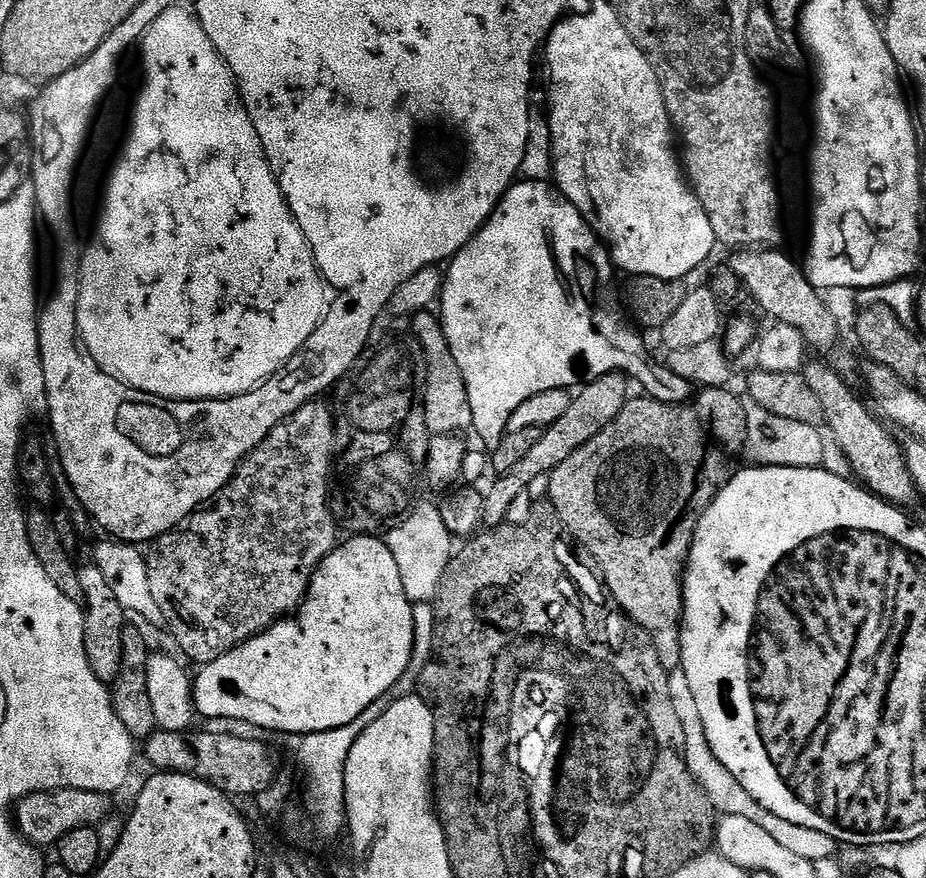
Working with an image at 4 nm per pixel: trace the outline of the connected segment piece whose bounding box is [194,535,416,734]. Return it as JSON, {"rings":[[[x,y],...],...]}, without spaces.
{"rings":[[[353,535],[350,540],[337,543],[336,549],[320,563],[312,576],[312,585],[308,588],[303,604],[300,605],[294,618],[277,620],[265,632],[245,640],[238,648],[230,649],[222,658],[203,665],[194,676],[194,691],[197,713],[208,720],[241,720],[244,724],[253,724],[256,728],[265,728],[268,732],[321,732],[346,726],[366,711],[378,698],[385,696],[392,687],[402,679],[412,661],[412,651],[416,642],[416,623],[412,613],[414,604],[404,593],[402,574],[398,574],[398,562],[390,554],[387,543],[380,536]]]}

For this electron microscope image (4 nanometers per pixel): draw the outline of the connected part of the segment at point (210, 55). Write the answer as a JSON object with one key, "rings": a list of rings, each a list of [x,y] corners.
{"rings":[[[183,6],[167,8],[146,30],[144,39],[138,45],[139,52],[144,77],[140,80],[140,93],[132,108],[132,125],[128,128],[124,149],[108,176],[104,209],[100,212],[100,229],[96,232],[100,245],[89,260],[87,257],[83,261],[78,308],[72,308],[72,316],[76,316],[76,344],[80,344],[80,352],[84,352],[84,356],[93,360],[103,372],[139,392],[166,400],[226,400],[230,396],[250,392],[283,372],[290,358],[297,356],[309,336],[327,318],[337,300],[337,292],[316,265],[310,242],[306,242],[306,234],[302,234],[270,170],[256,131],[244,113],[232,72],[214,50],[208,31],[195,11]]]}

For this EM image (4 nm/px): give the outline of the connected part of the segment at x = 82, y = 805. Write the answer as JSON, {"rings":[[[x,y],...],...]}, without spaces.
{"rings":[[[56,788],[52,792],[35,792],[17,803],[14,818],[20,834],[29,843],[37,846],[45,846],[44,844],[56,846],[59,845],[63,836],[70,834],[70,830],[99,825],[99,820],[106,819],[112,812],[111,799],[113,800],[113,797],[107,791],[95,788]]]}

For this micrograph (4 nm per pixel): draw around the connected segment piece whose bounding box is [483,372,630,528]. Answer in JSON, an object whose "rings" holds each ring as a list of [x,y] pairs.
{"rings":[[[611,372],[600,376],[597,380],[587,381],[573,395],[570,410],[566,410],[566,414],[562,414],[558,422],[541,431],[538,443],[531,448],[530,454],[526,454],[526,458],[522,458],[522,462],[518,462],[514,470],[506,470],[495,477],[492,489],[489,492],[487,490],[484,496],[483,523],[488,528],[496,528],[505,523],[511,504],[517,499],[518,494],[528,491],[530,482],[535,477],[552,473],[555,468],[562,466],[562,462],[566,462],[566,458],[570,458],[570,454],[574,454],[574,450],[586,446],[586,442],[590,442],[594,434],[610,426],[610,422],[614,422],[614,418],[618,418],[618,414],[622,414],[622,410],[628,404],[630,399],[628,384],[630,385],[629,377],[623,372]]]}

